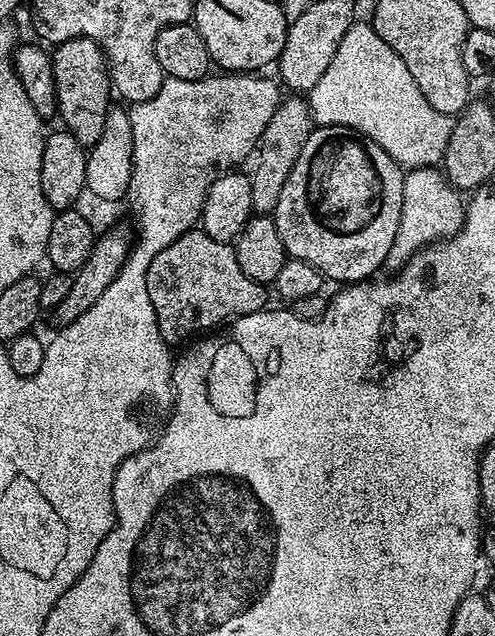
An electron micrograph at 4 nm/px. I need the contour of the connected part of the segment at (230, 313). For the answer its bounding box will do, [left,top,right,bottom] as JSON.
[147,230,266,346]

